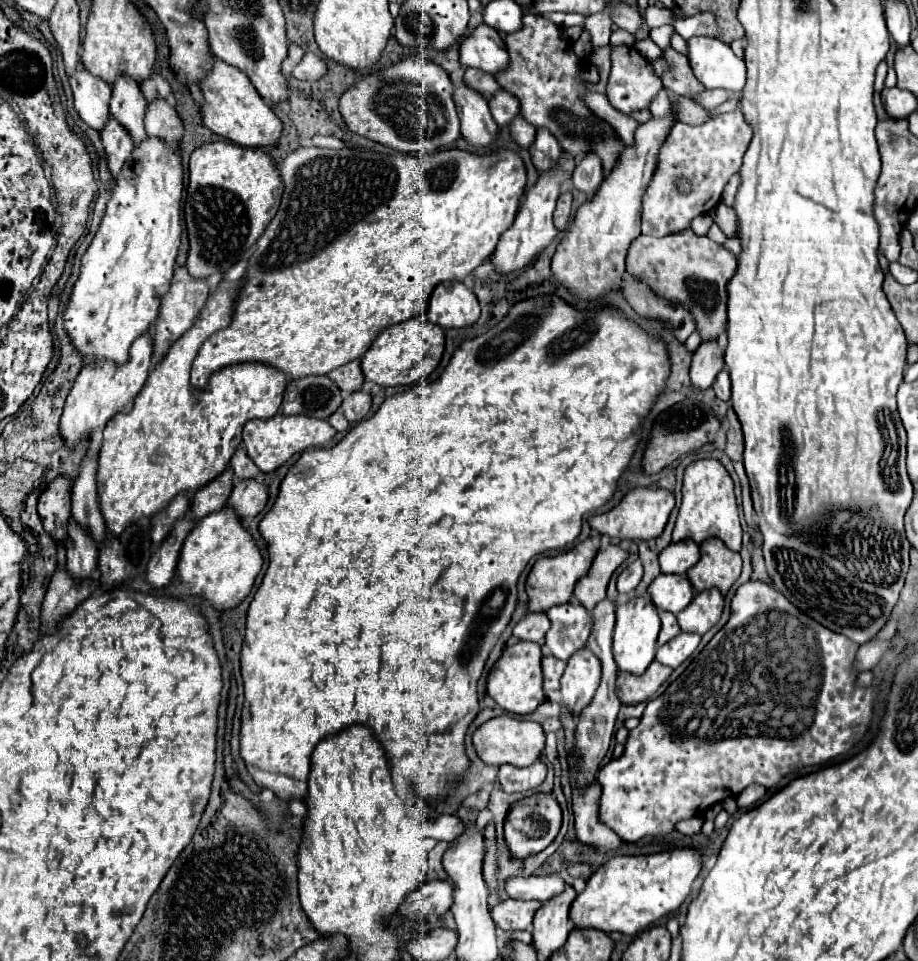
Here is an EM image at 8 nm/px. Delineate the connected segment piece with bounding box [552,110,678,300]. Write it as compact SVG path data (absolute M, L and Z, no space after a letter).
M670 110L666 116L652 116L646 124L638 124L634 146L624 148L614 168L604 172L604 180L594 192L594 198L588 198L578 208L568 232L560 240L552 258L552 274L578 298L594 300L612 290L620 290L620 276L626 270L626 250L630 242L640 236L642 196L658 168L660 148L676 122L678 118Z

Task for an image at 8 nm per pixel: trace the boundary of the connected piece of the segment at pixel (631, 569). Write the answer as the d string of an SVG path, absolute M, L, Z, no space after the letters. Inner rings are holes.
M640 560L632 562L632 564L630 564L628 568L624 568L622 574L618 576L618 592L632 592L632 590L640 584L642 574L644 574L642 562L640 562Z

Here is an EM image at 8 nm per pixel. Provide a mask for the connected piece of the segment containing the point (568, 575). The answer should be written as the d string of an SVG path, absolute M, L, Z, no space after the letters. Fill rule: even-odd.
M594 534L594 536L586 538L584 542L576 544L568 552L536 560L536 564L532 566L532 570L528 574L528 580L526 580L528 612L546 612L546 610L550 610L550 606L558 606L558 604L570 602L574 584L578 582L578 578L582 578L590 570L592 560L598 554L598 548L600 548L600 534Z

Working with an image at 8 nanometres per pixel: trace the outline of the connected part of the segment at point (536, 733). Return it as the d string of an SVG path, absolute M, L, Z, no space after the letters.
M498 716L484 722L474 734L472 744L478 754L478 758L486 764L502 766L502 764L514 764L514 766L530 766L538 760L542 748L544 748L544 730L538 722L520 720L512 716Z

